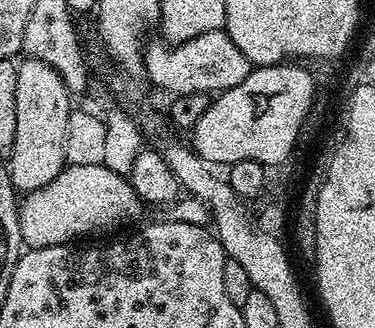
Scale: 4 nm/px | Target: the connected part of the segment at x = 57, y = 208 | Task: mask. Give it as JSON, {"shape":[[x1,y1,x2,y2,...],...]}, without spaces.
{"shape":[[68,165,46,187,27,194,18,208,23,244,37,249,66,245,87,233,112,229,119,221,138,216,142,200,123,173,110,171,105,165]]}

